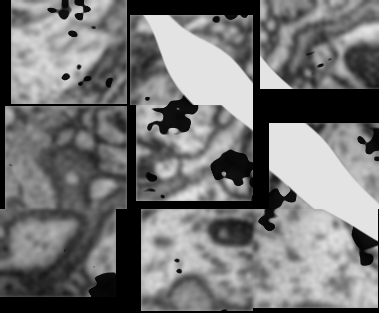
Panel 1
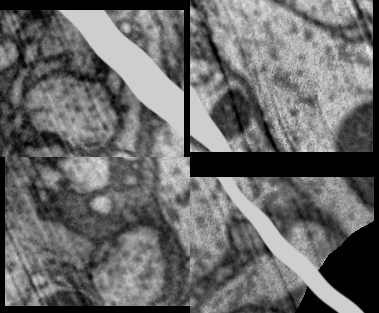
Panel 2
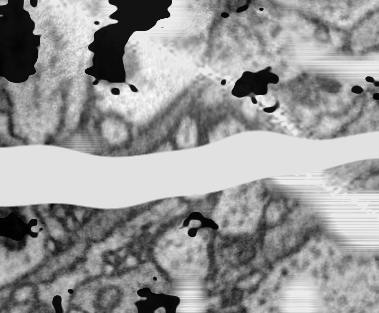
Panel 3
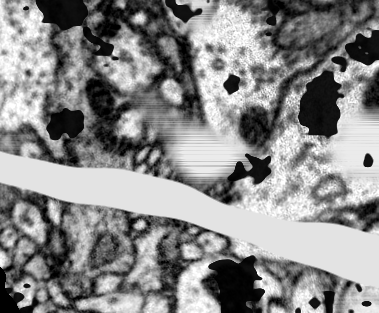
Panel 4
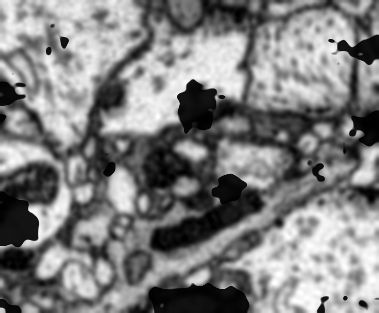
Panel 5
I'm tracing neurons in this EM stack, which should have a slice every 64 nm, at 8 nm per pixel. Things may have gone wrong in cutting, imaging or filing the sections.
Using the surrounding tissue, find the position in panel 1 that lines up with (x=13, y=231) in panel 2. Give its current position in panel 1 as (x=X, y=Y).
(x=19, y=146)

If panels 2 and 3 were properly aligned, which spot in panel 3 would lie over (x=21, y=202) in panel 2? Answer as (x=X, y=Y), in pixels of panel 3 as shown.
(x=307, y=221)

